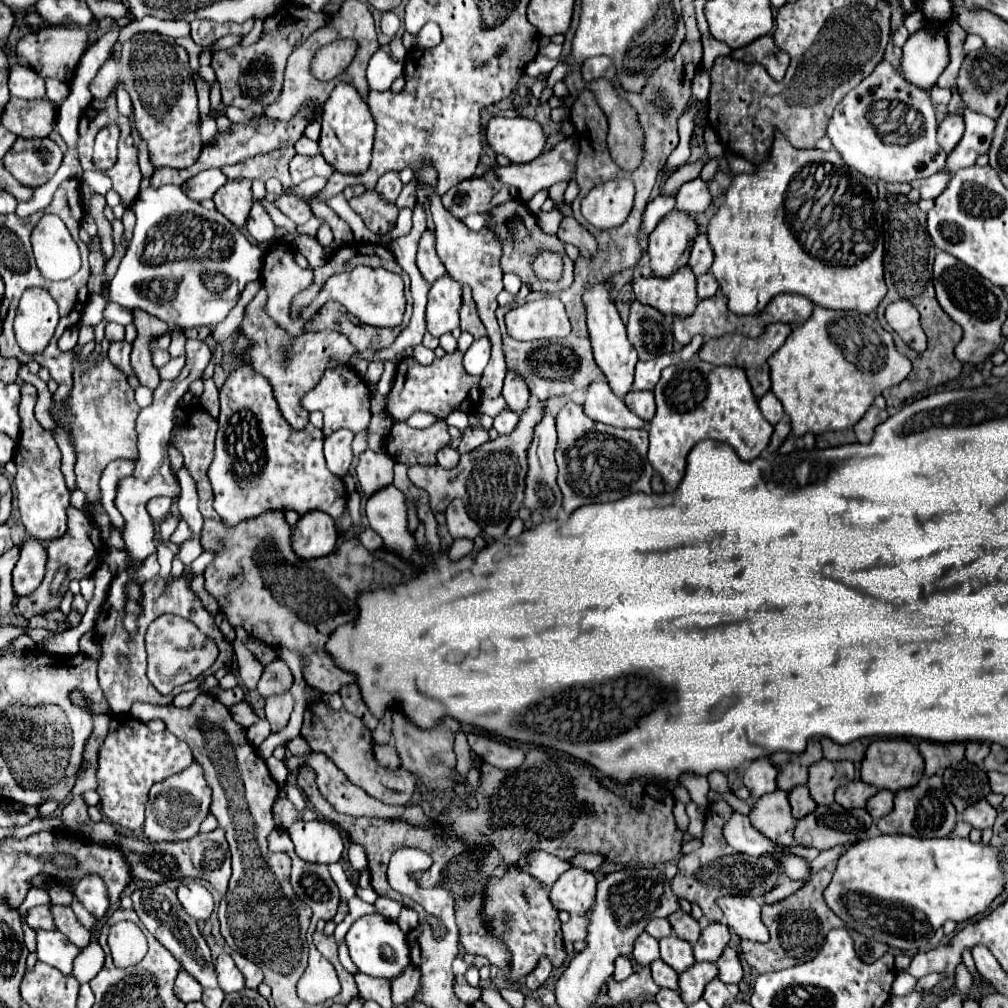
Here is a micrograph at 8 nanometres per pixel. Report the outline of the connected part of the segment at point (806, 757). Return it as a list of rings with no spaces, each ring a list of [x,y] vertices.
[[[809,739],[807,749],[803,751],[803,755],[795,755],[795,753],[775,753],[771,755],[773,765],[777,767],[779,775],[777,775],[777,789],[781,791],[789,791],[795,785],[805,785],[807,783],[807,769],[809,765],[817,763],[823,759],[821,753],[821,745],[819,739]]]

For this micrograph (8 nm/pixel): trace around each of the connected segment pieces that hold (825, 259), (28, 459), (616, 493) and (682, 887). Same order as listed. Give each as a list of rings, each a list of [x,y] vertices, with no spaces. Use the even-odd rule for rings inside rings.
[[[777,133],[775,141],[773,141],[773,149],[771,149],[771,159],[757,165],[757,173],[753,173],[753,175],[735,175],[731,187],[725,193],[725,203],[719,207],[719,211],[715,213],[715,217],[709,223],[707,237],[709,237],[711,249],[715,253],[711,271],[721,287],[721,291],[729,299],[729,309],[737,315],[757,315],[779,293],[803,295],[803,297],[811,299],[815,305],[821,305],[825,309],[871,313],[877,309],[877,305],[881,303],[881,299],[887,293],[887,285],[883,279],[883,215],[877,205],[877,185],[871,179],[867,179],[865,175],[861,175],[859,171],[847,167],[835,149],[831,149],[831,151],[819,151],[819,149],[799,151],[799,149],[791,147],[791,143],[781,133]],[[791,203],[801,203],[797,213],[791,213]]]
[[[31,383],[21,385],[21,437],[19,447],[15,453],[15,487],[17,487],[17,499],[19,499],[19,511],[21,521],[31,537],[37,541],[51,541],[59,539],[67,531],[67,509],[69,509],[69,497],[71,493],[65,487],[63,473],[61,473],[61,455],[59,447],[49,431],[45,431],[39,421],[33,415],[33,407],[37,403],[37,389]]]
[[[567,403],[557,415],[557,435],[557,483],[563,491],[563,509],[567,515],[589,503],[617,501],[631,493],[653,493],[649,485],[653,467],[647,459],[647,429],[617,429],[603,425],[589,419],[581,405]]]
[[[725,801],[711,803],[705,811],[705,827],[703,827],[703,845],[683,855],[677,863],[677,875],[673,877],[673,893],[681,899],[687,899],[689,903],[697,903],[703,911],[703,915],[709,921],[721,921],[721,909],[717,905],[717,897],[721,895],[751,895],[759,899],[763,893],[773,889],[773,885],[779,879],[779,867],[775,859],[771,857],[749,857],[743,853],[737,853],[733,847],[729,847],[723,841],[721,827],[731,817],[733,809]]]

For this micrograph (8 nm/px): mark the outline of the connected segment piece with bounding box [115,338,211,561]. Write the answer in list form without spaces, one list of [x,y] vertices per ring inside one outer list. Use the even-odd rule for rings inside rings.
[[[187,338],[185,351],[187,351],[187,355],[185,355],[187,363],[185,363],[181,375],[177,379],[173,379],[173,381],[161,381],[161,385],[155,389],[155,401],[153,401],[153,405],[141,409],[141,413],[137,417],[139,459],[135,463],[135,473],[119,483],[119,493],[117,493],[117,499],[115,499],[117,509],[125,517],[123,539],[125,539],[129,555],[135,561],[141,561],[147,555],[155,553],[153,521],[151,521],[149,513],[145,511],[147,501],[156,496],[168,496],[175,499],[181,493],[179,481],[177,481],[175,473],[173,473],[173,469],[169,465],[169,455],[167,455],[169,431],[173,431],[173,427],[175,427],[175,415],[173,413],[175,413],[177,401],[183,397],[183,393],[187,393],[189,383],[201,377],[201,373],[205,371],[207,363],[211,359],[209,347],[203,341],[197,341],[197,339]]]

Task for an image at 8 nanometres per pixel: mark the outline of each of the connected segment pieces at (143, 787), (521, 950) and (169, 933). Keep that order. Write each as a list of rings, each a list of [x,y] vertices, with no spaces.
[[[113,715],[109,723],[109,733],[103,741],[101,753],[99,753],[99,765],[97,765],[97,793],[101,797],[101,813],[107,821],[111,821],[115,827],[127,829],[127,831],[139,831],[143,827],[143,811],[147,803],[147,793],[149,789],[167,779],[169,775],[175,775],[183,769],[187,769],[193,763],[193,755],[187,743],[177,739],[173,733],[163,731],[163,733],[151,733],[145,723],[139,719],[133,719],[133,715]]]
[[[511,869],[505,873],[503,879],[495,879],[489,887],[489,901],[485,907],[485,915],[491,917],[491,923],[497,935],[501,935],[507,947],[513,953],[509,981],[519,981],[521,975],[527,975],[535,969],[539,957],[547,955],[553,967],[563,965],[565,951],[563,951],[563,935],[561,935],[561,921],[557,917],[555,907],[549,901],[549,893],[541,887],[529,873],[521,869]]]
[[[161,883],[133,891],[131,899],[133,899],[133,907],[135,907],[141,923],[147,927],[149,933],[153,933],[175,955],[175,959],[179,959],[181,967],[187,973],[191,973],[203,987],[219,987],[211,951],[209,951],[203,935],[199,933],[197,921],[193,917],[189,917],[187,911],[181,907],[175,891],[171,887],[167,887],[166,883]]]

